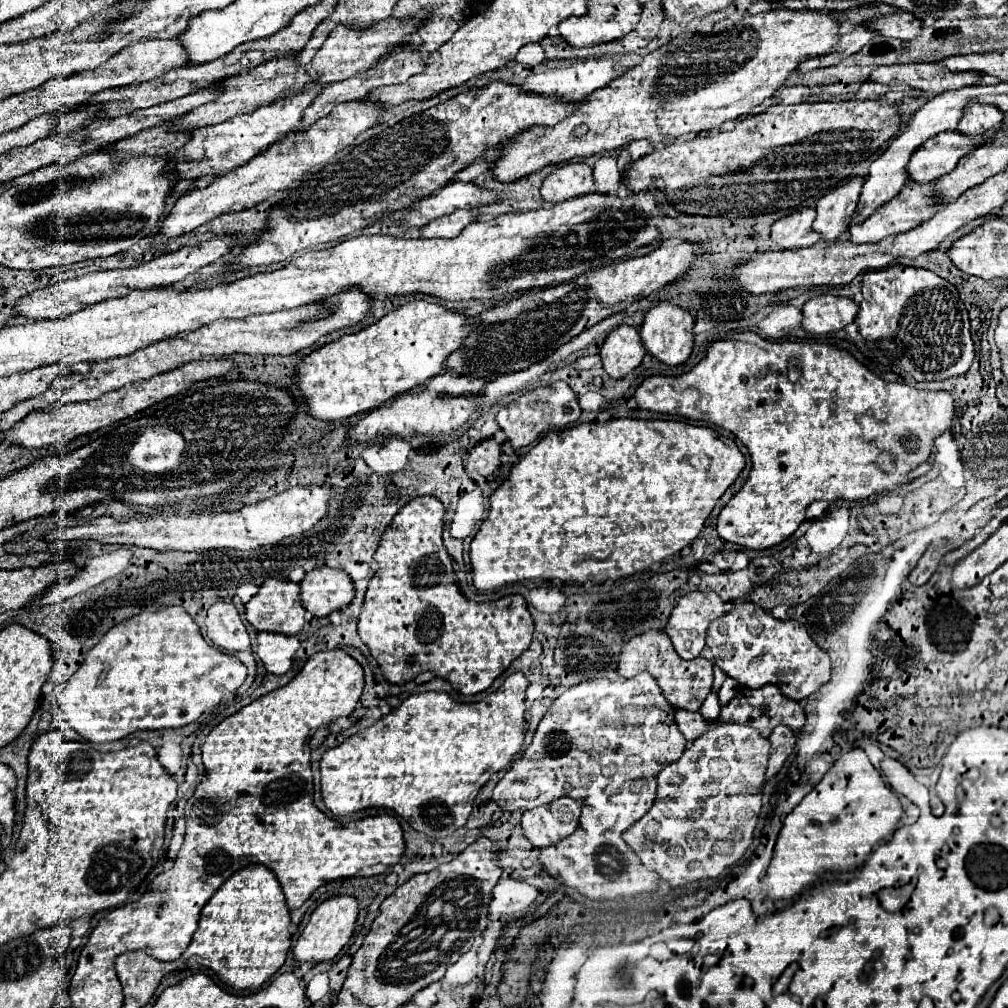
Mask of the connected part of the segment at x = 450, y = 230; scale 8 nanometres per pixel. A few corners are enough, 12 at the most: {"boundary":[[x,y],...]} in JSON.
{"boundary":[[465,212],[421,228],[421,238],[453,238],[465,228]]}

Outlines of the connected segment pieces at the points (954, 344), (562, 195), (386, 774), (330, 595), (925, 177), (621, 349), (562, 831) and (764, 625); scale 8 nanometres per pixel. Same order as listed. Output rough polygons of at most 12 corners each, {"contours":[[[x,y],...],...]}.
{"contours":[[[895,264],[863,276],[869,350],[917,382],[973,362],[953,284]],[[577,162],[551,172],[541,198],[557,204],[593,192],[591,166]],[[527,678],[445,692],[323,754],[335,816],[389,808],[433,840],[521,750]],[[317,566],[301,582],[307,612],[325,618],[355,596],[347,572]],[[941,132],[923,142],[905,166],[911,182],[951,172],[985,138]],[[617,326],[599,354],[619,380],[641,364],[647,350],[639,328]],[[557,802],[525,810],[521,826],[543,848],[579,826],[579,804]],[[745,602],[709,626],[713,662],[745,688],[803,700],[829,656],[797,620]]]}

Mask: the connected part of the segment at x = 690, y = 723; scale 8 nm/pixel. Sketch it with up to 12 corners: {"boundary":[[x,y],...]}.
{"boundary":[[675,712],[675,724],[687,740],[711,726],[699,712]]}

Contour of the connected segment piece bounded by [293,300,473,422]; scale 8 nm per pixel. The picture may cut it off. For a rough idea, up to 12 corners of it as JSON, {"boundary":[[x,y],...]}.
{"boundary":[[413,300],[303,356],[317,420],[377,410],[427,378],[473,326]]}

